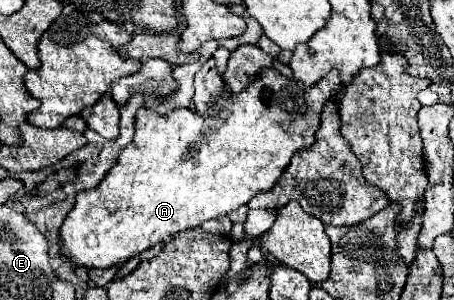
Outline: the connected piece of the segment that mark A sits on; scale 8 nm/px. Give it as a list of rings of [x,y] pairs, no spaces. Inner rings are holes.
[[[263,69],[257,79],[253,79],[241,93],[231,93],[227,89],[221,91],[221,95],[215,99],[215,103],[205,111],[205,113],[199,113],[199,111],[191,111],[191,109],[185,109],[185,107],[177,107],[173,109],[171,113],[167,115],[159,115],[157,111],[149,109],[149,107],[141,107],[137,111],[137,117],[135,117],[135,137],[133,137],[133,143],[129,143],[121,153],[119,153],[119,159],[117,163],[109,169],[109,173],[103,177],[103,181],[91,189],[91,191],[81,191],[77,193],[77,203],[75,207],[69,211],[67,219],[63,221],[61,225],[61,231],[59,231],[59,255],[71,265],[71,269],[79,269],[79,267],[85,267],[85,269],[109,269],[109,267],[115,267],[115,265],[125,265],[129,259],[141,255],[143,251],[155,247],[157,243],[169,243],[177,233],[181,231],[187,231],[191,227],[199,227],[203,221],[207,219],[215,219],[215,217],[223,217],[227,215],[229,211],[233,209],[239,209],[241,205],[247,205],[251,201],[251,197],[255,197],[257,193],[265,193],[265,191],[271,191],[271,187],[275,187],[277,179],[281,177],[281,173],[285,171],[285,167],[289,165],[293,153],[297,151],[303,151],[303,149],[309,149],[313,143],[315,143],[315,133],[319,129],[319,123],[321,123],[321,113],[323,113],[323,107],[327,105],[327,101],[333,101],[335,95],[339,95],[343,89],[343,81],[341,81],[341,75],[339,71],[329,71],[323,81],[319,81],[315,87],[305,87],[303,83],[299,83],[297,79],[287,79],[283,77],[281,73],[277,73],[275,69]]]

